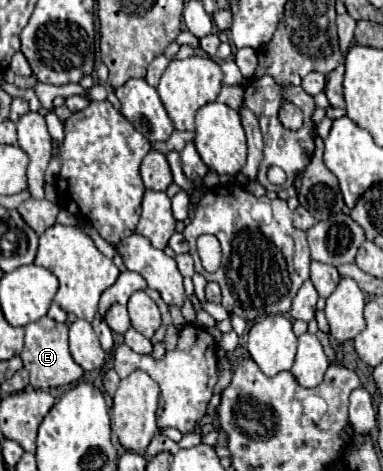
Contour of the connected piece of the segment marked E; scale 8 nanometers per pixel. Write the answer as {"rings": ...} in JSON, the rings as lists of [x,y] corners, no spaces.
{"rings":[[[42,317],[38,323],[30,323],[24,327],[26,329],[26,347],[22,351],[22,361],[24,367],[30,371],[30,385],[36,389],[48,389],[48,387],[60,387],[60,385],[70,385],[82,379],[82,367],[72,359],[68,351],[68,325],[66,323],[56,323],[50,317]]]}

